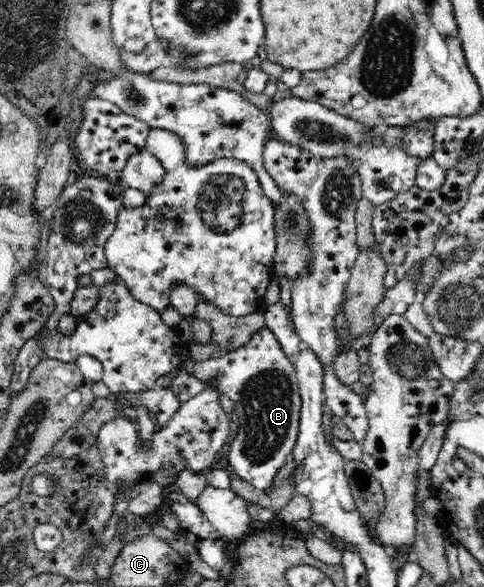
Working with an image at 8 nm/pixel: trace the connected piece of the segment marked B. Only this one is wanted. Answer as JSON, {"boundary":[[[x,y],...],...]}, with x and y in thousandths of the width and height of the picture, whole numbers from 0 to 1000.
{"boundary":[[[548,555],[525,566],[514,583],[496,589],[490,596],[415,617],[386,610],[380,613],[376,627],[415,651],[442,654],[448,664],[455,664],[459,671],[469,671],[481,681],[483,702],[490,704],[492,719],[486,724],[488,743],[477,753],[473,773],[467,780],[490,813],[514,821],[535,835],[556,838],[564,831],[568,807],[597,784],[601,767],[614,753],[624,688],[607,618],[585,600],[570,572],[556,557]]]}

